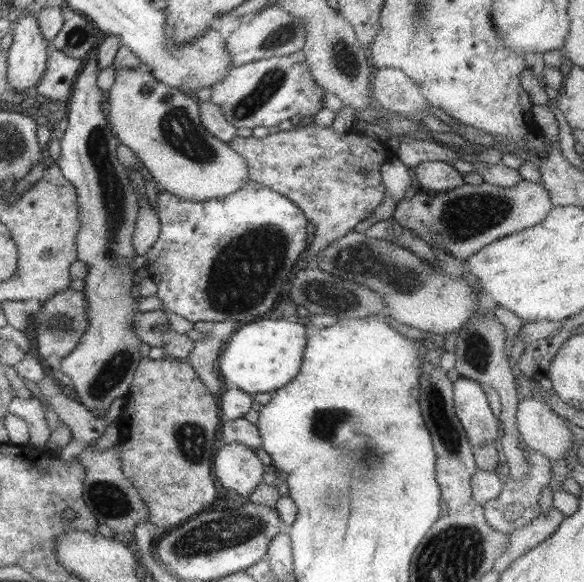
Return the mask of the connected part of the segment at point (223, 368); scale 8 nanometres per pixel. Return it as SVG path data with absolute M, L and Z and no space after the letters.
M261 319L235 331L217 359L217 371L227 386L244 393L274 393L297 376L308 329L294 320Z

